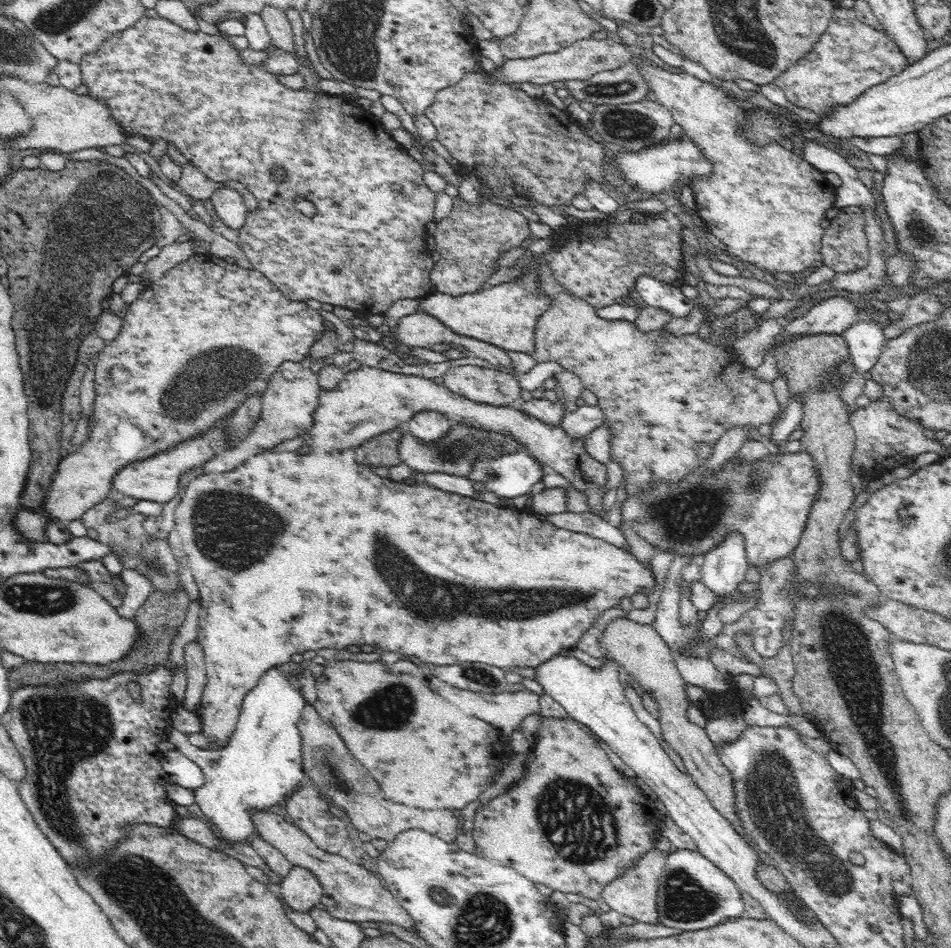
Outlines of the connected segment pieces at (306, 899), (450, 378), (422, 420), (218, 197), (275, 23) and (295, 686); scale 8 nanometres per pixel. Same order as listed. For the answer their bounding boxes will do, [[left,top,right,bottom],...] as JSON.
[[273,867,326,912],[444,366,522,406],[405,411,451,442],[208,185,248,228],[261,7,295,55],[175,659,312,842]]

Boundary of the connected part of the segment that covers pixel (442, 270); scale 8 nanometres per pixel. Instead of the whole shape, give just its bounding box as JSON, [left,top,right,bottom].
[427,197,530,296]

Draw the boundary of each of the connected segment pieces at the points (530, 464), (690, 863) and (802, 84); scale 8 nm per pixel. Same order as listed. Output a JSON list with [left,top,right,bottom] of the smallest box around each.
[[471,451,542,498],[659,849,745,930],[774,6,911,116]]

